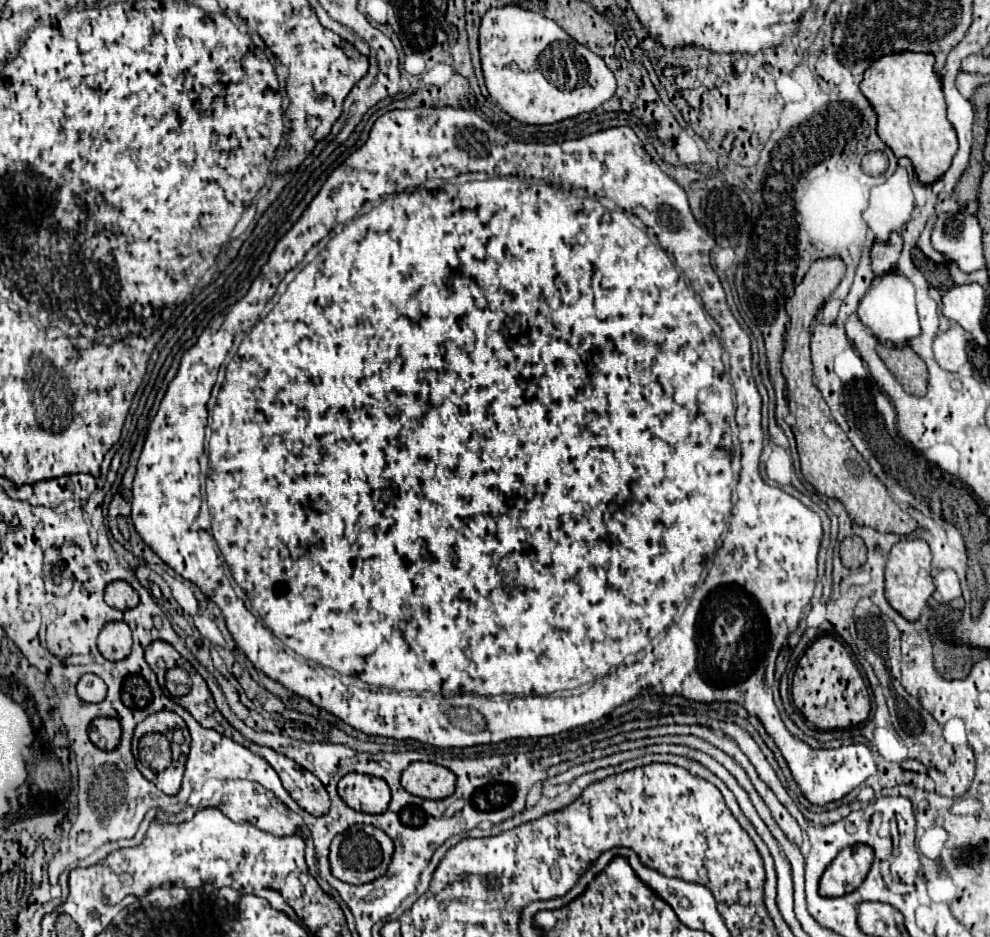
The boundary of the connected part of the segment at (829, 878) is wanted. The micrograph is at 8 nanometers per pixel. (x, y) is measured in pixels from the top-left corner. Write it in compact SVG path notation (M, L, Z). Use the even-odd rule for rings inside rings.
M856 844L856 848L844 848L826 868L820 880L820 894L836 898L854 892L868 876L872 858L874 850L866 844Z

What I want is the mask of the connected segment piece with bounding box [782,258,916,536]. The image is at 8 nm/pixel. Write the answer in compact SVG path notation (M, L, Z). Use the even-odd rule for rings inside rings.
M818 258L804 280L796 286L794 296L786 302L786 312L790 316L790 328L786 332L786 350L782 358L782 374L786 378L786 390L790 394L788 404L792 414L796 414L796 424L792 432L796 436L798 454L802 462L804 478L828 498L836 498L844 504L846 512L860 526L872 526L878 532L894 532L894 534L910 534L916 528L916 520L890 498L886 486L870 472L870 466L860 456L860 452L852 446L844 430L836 424L830 414L828 404L824 402L820 390L814 384L812 360L810 360L810 340L812 340L812 322L824 304L824 300L832 294L832 290L840 284L844 276L844 260L842 258Z

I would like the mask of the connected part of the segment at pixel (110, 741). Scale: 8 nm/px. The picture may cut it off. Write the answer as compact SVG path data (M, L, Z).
M94 718L88 728L90 740L102 750L114 750L120 742L120 722L116 718Z

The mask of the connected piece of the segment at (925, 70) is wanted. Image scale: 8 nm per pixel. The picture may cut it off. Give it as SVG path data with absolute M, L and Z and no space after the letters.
M900 52L880 56L864 72L860 90L876 110L878 136L892 148L894 156L910 158L922 184L938 180L952 164L958 138L954 126L946 118L946 100L940 76L934 70L932 54Z

